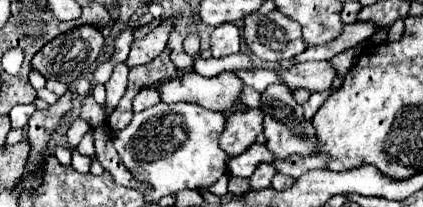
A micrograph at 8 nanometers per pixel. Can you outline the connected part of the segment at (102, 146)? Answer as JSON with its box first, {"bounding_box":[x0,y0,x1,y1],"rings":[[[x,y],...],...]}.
{"bounding_box":[93,124,149,190],"rings":[[[99,124],[97,128],[93,128],[93,142],[95,142],[95,156],[97,160],[101,162],[101,166],[113,174],[115,182],[121,184],[121,186],[135,186],[135,188],[143,188],[143,190],[149,190],[149,184],[143,184],[143,182],[137,182],[129,170],[125,170],[125,166],[121,164],[111,140],[109,140],[109,132],[107,132],[107,126],[105,124]]]}

